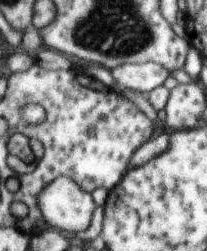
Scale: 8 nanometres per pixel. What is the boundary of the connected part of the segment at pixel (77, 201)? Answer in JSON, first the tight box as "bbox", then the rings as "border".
{"bbox":[39,176,95,232],"border":[[[60,176],[39,196],[39,206],[53,229],[81,232],[91,226],[95,212],[93,194],[73,178]]]}

